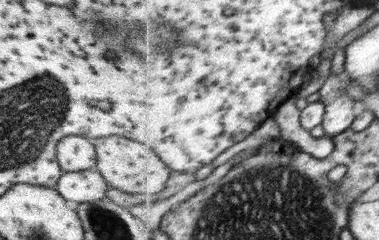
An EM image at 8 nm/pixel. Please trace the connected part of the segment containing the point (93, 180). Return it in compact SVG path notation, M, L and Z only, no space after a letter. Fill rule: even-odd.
M96 168L62 173L55 188L64 200L73 205L105 198L109 186Z

